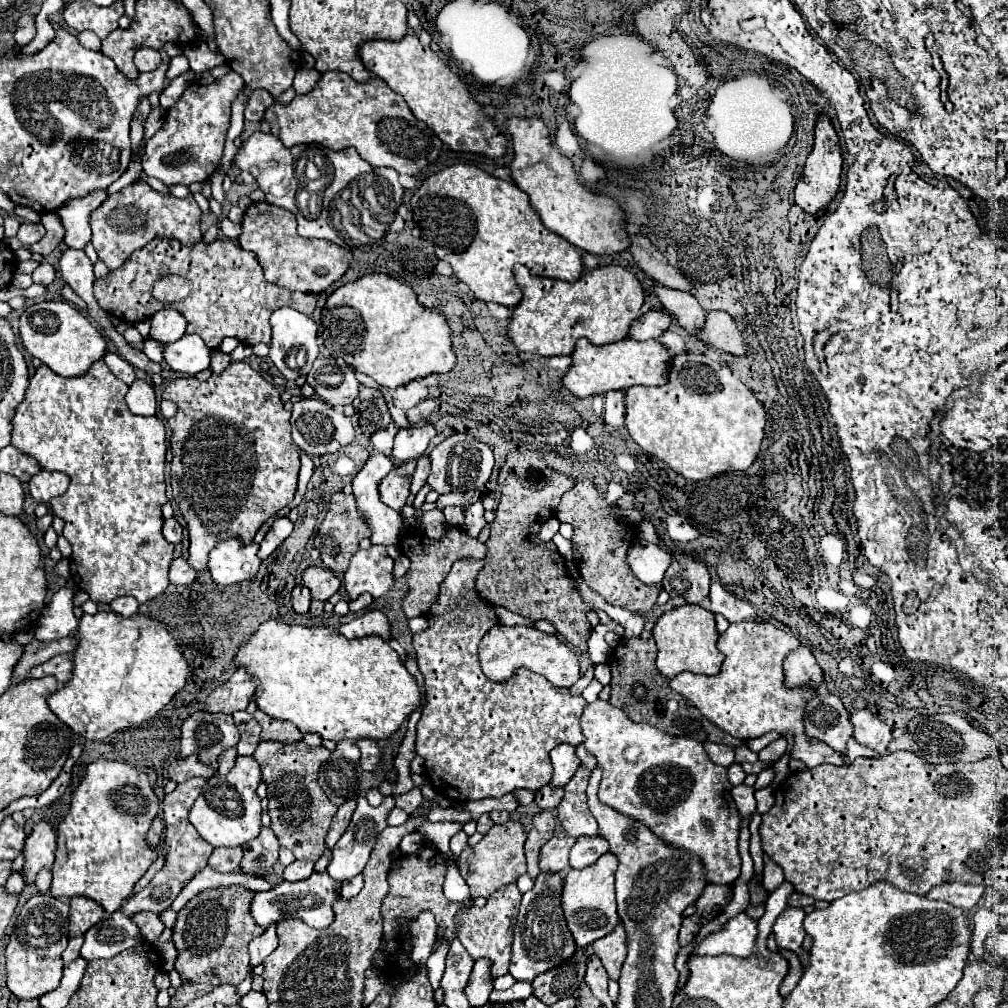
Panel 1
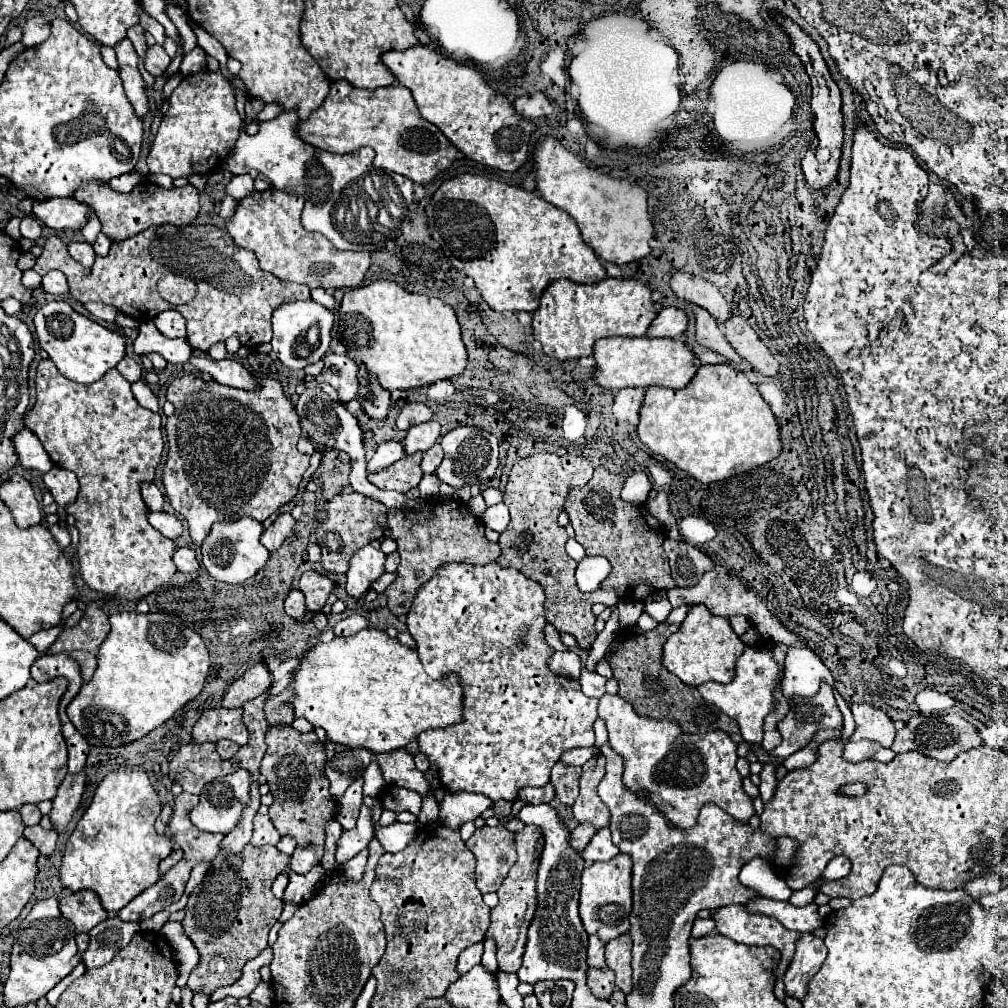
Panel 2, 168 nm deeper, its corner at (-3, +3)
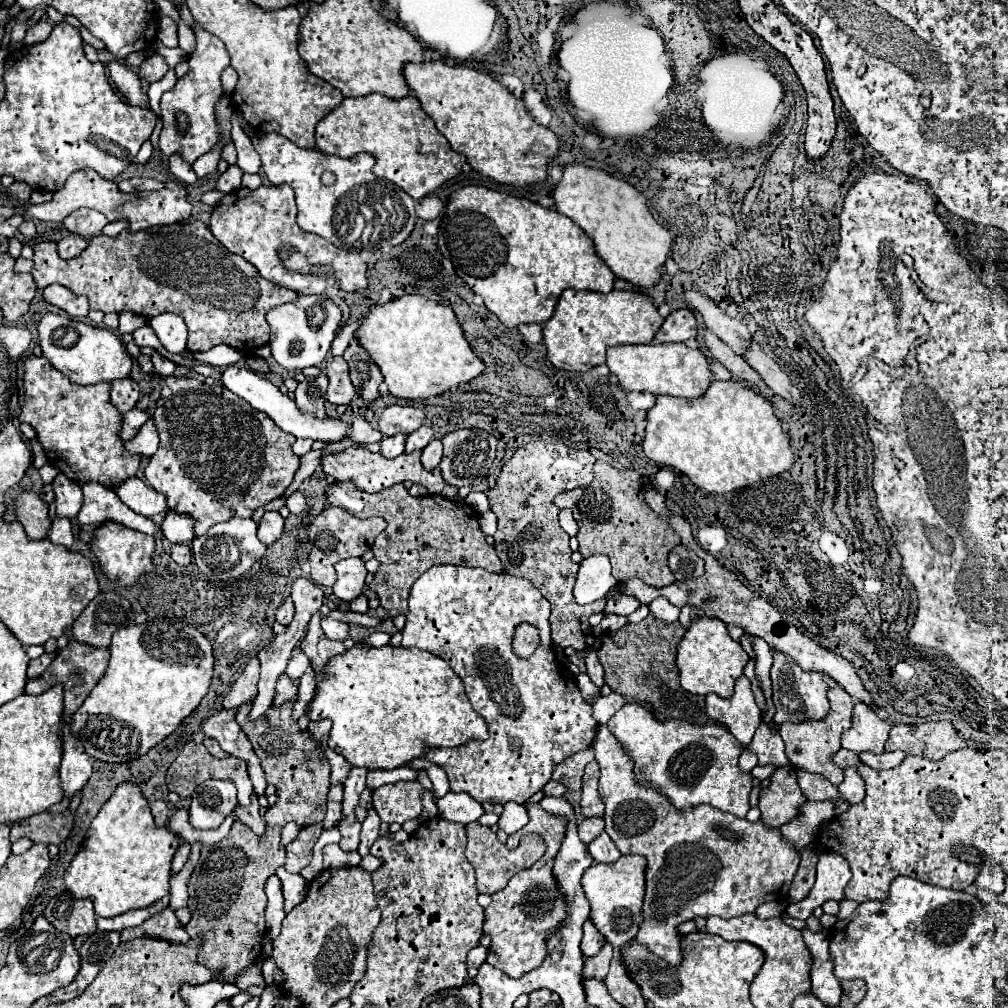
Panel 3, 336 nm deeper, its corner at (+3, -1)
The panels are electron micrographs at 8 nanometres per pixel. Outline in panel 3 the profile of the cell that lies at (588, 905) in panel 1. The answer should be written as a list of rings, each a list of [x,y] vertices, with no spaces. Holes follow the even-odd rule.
[[[622,855],[616,863],[594,863],[582,877],[582,887],[590,901],[590,919],[614,947],[622,947],[632,941],[640,929],[646,887],[644,871],[646,859],[642,855]]]

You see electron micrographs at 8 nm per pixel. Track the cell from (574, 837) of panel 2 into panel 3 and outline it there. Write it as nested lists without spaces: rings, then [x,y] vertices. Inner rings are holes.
[[[588,817],[580,823],[580,839],[588,845],[604,831],[604,817]]]

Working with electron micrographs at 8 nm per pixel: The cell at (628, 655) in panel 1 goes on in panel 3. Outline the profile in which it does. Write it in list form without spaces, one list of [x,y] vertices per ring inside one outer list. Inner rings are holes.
[[[648,615],[640,623],[626,623],[620,631],[602,633],[598,661],[604,667],[604,683],[610,685],[614,693],[624,695],[628,703],[634,701],[652,703],[654,709],[662,713],[666,719],[682,719],[698,725],[710,723],[704,709],[704,697],[692,695],[684,691],[680,685],[676,653],[684,633],[686,629],[680,625],[680,621],[664,623],[654,615]]]

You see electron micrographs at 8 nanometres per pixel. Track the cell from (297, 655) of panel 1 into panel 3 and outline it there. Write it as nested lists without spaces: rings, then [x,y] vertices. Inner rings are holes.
[[[354,645],[344,655],[336,655],[328,663],[326,675],[320,677],[318,695],[312,699],[308,715],[312,721],[330,717],[334,723],[328,743],[330,749],[348,759],[350,765],[366,769],[396,769],[422,757],[428,749],[460,747],[472,739],[488,739],[486,721],[472,709],[460,677],[444,659],[420,649],[390,645],[372,649]]]

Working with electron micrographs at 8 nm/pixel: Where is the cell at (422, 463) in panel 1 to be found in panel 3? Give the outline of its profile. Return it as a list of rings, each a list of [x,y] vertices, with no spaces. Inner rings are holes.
[[[434,439],[422,451],[422,465],[426,469],[434,469],[440,463],[440,459],[442,459],[442,441],[440,439]]]

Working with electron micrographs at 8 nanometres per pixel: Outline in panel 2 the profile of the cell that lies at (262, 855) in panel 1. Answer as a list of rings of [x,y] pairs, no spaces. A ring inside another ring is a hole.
[[[256,815],[254,817],[254,835],[252,835],[250,845],[264,847],[264,845],[276,845],[278,841],[280,841],[280,835],[274,829],[270,817],[268,815]]]

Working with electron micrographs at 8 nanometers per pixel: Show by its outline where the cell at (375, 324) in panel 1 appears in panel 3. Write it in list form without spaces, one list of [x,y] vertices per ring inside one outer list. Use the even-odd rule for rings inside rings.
[[[404,295],[386,305],[376,305],[362,319],[358,339],[380,367],[390,393],[400,399],[442,395],[472,381],[486,369],[464,337],[454,311],[422,295]]]

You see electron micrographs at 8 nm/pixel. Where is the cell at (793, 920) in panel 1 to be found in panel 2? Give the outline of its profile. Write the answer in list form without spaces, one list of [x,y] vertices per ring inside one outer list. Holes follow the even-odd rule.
[[[802,933],[796,939],[794,959],[784,975],[786,993],[796,999],[802,999],[802,993],[806,993],[806,981],[810,981],[818,973],[818,967],[824,963],[824,959],[826,959],[824,941],[814,937],[812,933]]]

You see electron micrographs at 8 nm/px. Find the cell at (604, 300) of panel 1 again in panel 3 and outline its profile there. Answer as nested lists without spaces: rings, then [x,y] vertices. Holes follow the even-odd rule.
[[[566,289],[556,305],[556,313],[550,323],[544,323],[544,343],[548,359],[554,367],[566,371],[588,371],[606,363],[606,349],[610,345],[650,343],[664,323],[664,317],[652,305],[652,299],[634,291],[574,291]]]

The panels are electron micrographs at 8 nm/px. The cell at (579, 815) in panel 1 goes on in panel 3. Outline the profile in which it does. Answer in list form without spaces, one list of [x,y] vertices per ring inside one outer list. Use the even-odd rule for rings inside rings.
[[[596,761],[588,763],[584,779],[582,779],[582,799],[580,799],[580,805],[582,805],[582,811],[586,817],[604,815],[604,803],[598,795],[598,775],[600,775],[598,763]]]

